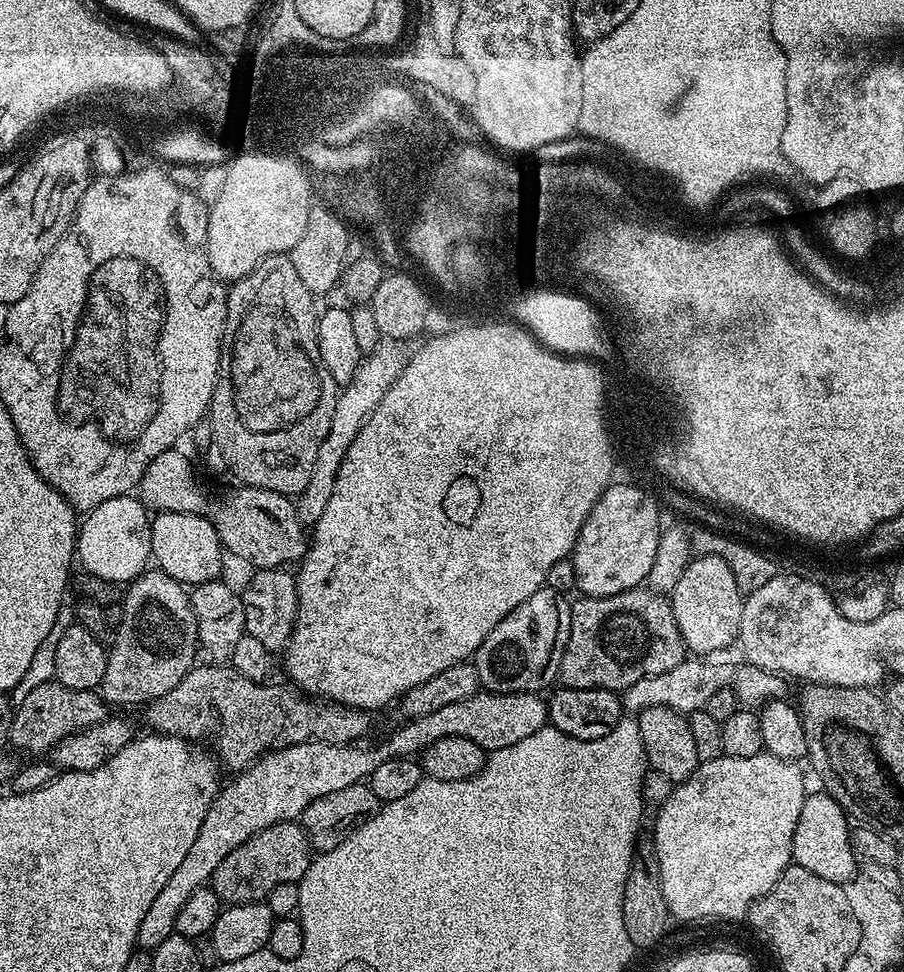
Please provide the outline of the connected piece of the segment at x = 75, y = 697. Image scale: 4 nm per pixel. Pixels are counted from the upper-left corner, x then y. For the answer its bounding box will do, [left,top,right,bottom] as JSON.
[8,682,106,757]

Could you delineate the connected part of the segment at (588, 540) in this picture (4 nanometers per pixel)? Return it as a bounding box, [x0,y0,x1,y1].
[570,482,662,596]

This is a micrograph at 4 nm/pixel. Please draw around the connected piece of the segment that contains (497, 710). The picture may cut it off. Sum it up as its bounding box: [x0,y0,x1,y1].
[137,690,548,950]

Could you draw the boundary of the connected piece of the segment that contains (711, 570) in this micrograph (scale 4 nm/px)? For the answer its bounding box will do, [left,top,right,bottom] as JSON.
[670,556,744,654]

